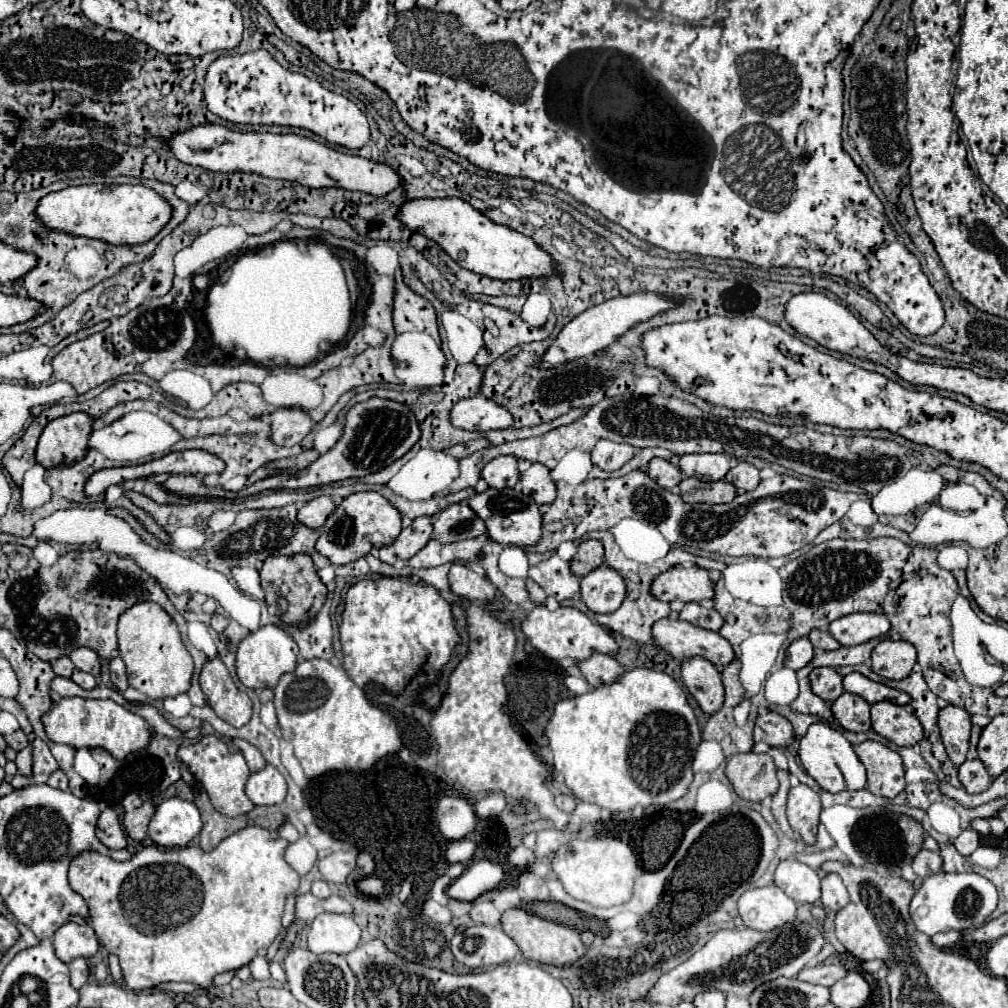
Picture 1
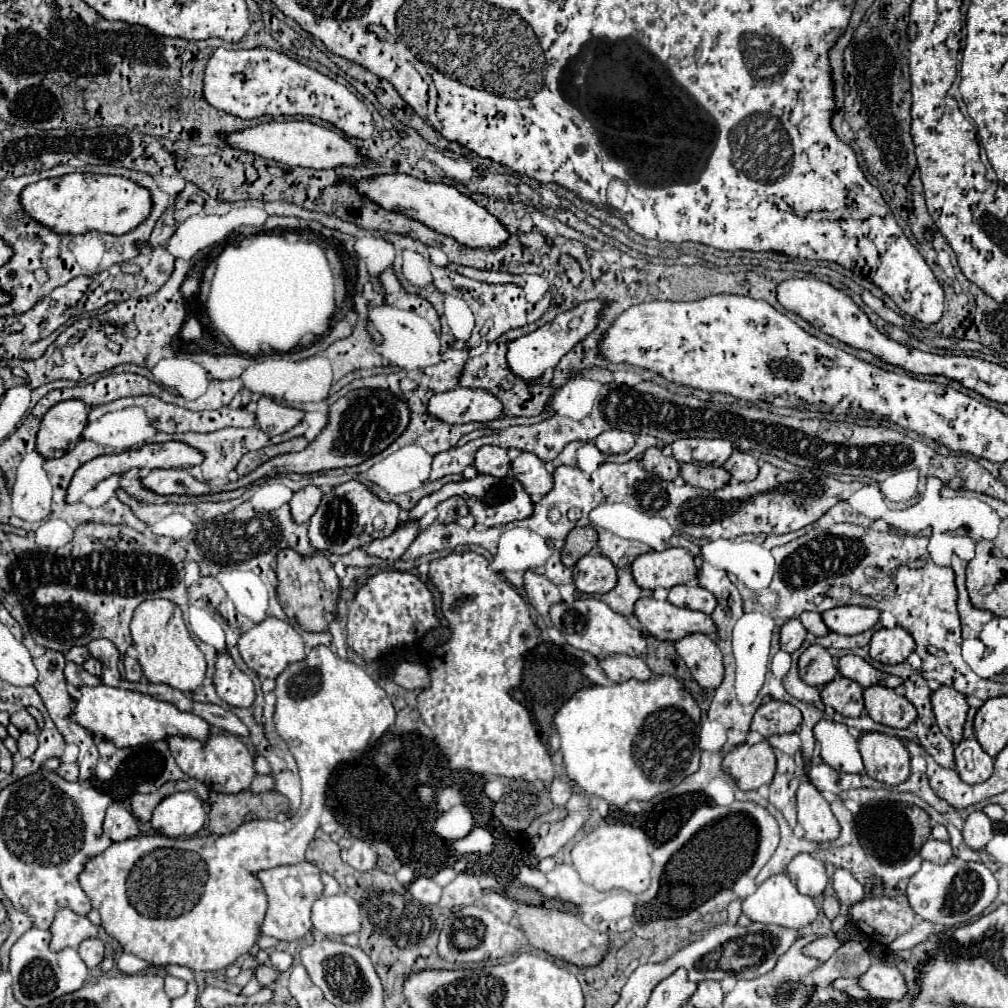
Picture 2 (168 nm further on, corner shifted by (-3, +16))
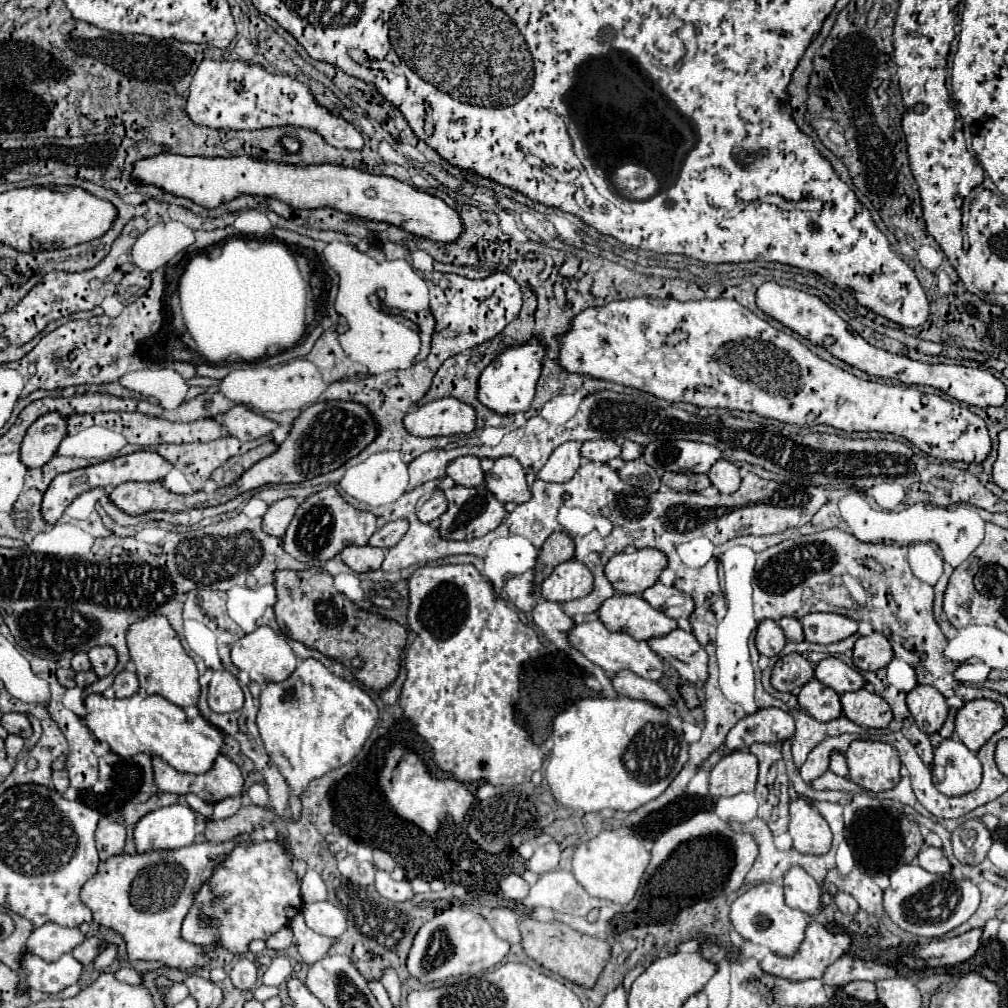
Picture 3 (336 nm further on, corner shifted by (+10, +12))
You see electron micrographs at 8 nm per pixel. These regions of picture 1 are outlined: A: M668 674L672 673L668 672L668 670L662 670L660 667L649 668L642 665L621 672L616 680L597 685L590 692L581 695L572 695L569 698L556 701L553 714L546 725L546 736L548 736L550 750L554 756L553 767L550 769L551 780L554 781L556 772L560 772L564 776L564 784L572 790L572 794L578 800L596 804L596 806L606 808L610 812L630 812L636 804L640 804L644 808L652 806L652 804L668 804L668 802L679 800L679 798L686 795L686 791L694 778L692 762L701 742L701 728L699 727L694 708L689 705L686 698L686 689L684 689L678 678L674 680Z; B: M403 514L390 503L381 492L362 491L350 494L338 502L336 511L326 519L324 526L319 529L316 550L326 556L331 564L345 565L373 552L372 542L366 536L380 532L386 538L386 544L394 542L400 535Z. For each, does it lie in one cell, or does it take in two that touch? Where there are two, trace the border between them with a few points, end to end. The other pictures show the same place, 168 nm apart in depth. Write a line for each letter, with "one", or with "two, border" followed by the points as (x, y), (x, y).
A: one
B: one

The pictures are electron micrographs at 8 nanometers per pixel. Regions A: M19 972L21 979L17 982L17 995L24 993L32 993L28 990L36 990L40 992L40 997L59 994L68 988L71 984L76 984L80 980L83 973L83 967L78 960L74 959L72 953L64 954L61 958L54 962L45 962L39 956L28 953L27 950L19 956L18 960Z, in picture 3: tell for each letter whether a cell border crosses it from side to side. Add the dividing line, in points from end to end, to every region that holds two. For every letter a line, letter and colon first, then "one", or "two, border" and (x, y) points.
A: one

